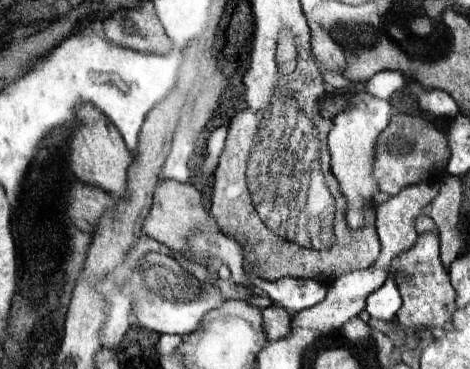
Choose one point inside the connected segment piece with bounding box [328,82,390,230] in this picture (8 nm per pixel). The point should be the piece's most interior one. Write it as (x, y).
(352, 139)

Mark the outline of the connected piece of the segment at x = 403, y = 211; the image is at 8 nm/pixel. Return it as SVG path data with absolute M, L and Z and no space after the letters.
M420 182L420 184L414 184L414 186L406 186L402 192L398 192L396 196L390 196L390 200L386 200L384 204L380 204L376 208L376 214L378 214L376 230L378 230L378 238L380 238L380 244L382 244L380 258L376 260L378 268L390 268L390 262L394 260L396 254L414 246L414 240L418 238L418 232L414 228L414 220L438 196L438 190L440 190L438 182L434 182L434 184Z

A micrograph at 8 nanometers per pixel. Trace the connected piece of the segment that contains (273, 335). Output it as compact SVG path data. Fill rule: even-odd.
M272 304L264 308L262 314L264 314L264 328L270 340L284 338L290 332L290 314L284 308Z

